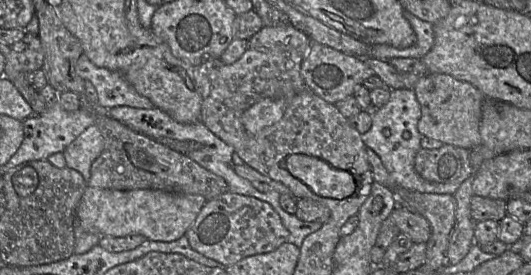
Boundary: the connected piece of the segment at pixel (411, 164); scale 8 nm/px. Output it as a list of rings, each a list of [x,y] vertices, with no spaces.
[[[391,90],[389,101],[372,112],[372,126],[369,131],[361,134],[365,145],[373,150],[381,159],[392,184],[420,193],[451,194],[457,191],[460,185],[473,175],[471,152],[469,149],[456,147],[462,159],[462,171],[459,177],[448,183],[436,183],[423,179],[415,170],[415,157],[422,148],[420,145],[422,134],[418,131],[418,121],[421,117],[421,107],[413,90]]]

